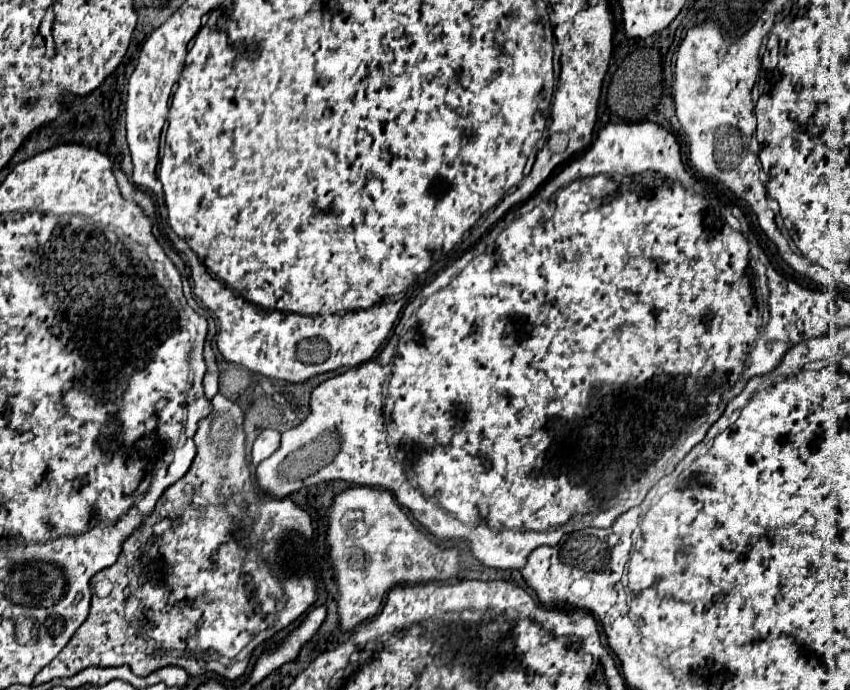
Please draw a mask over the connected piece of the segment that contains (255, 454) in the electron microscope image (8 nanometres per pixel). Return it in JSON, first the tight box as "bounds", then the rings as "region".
{"bounds":[251,430,281,464],"region":[[[263,430],[253,444],[253,452],[251,452],[253,464],[259,464],[265,458],[269,458],[279,448],[279,442],[281,442],[281,434],[277,430]]]}

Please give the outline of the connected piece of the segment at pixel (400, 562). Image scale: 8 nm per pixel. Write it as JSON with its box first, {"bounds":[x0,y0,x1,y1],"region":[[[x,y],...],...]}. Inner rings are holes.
{"bounds":[327,486,459,630],"region":[[[357,486],[335,496],[329,512],[327,546],[331,550],[331,564],[337,570],[337,586],[341,594],[339,620],[343,630],[351,630],[359,622],[373,618],[385,592],[389,592],[395,584],[445,582],[459,572],[457,548],[443,550],[435,546],[415,528],[389,492],[375,488]],[[345,510],[357,510],[359,514],[345,514]]]}

